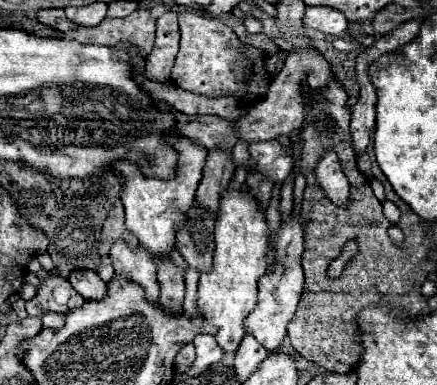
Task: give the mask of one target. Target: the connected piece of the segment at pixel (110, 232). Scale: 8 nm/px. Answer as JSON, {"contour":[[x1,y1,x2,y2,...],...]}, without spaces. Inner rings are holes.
{"contour":[[122,202,114,204,108,220,104,222,104,228,102,228,102,234,100,234,100,246,98,246,100,256,108,256,110,248,116,240,124,240,132,250,138,248,138,240,124,226,124,206,122,206]]}

